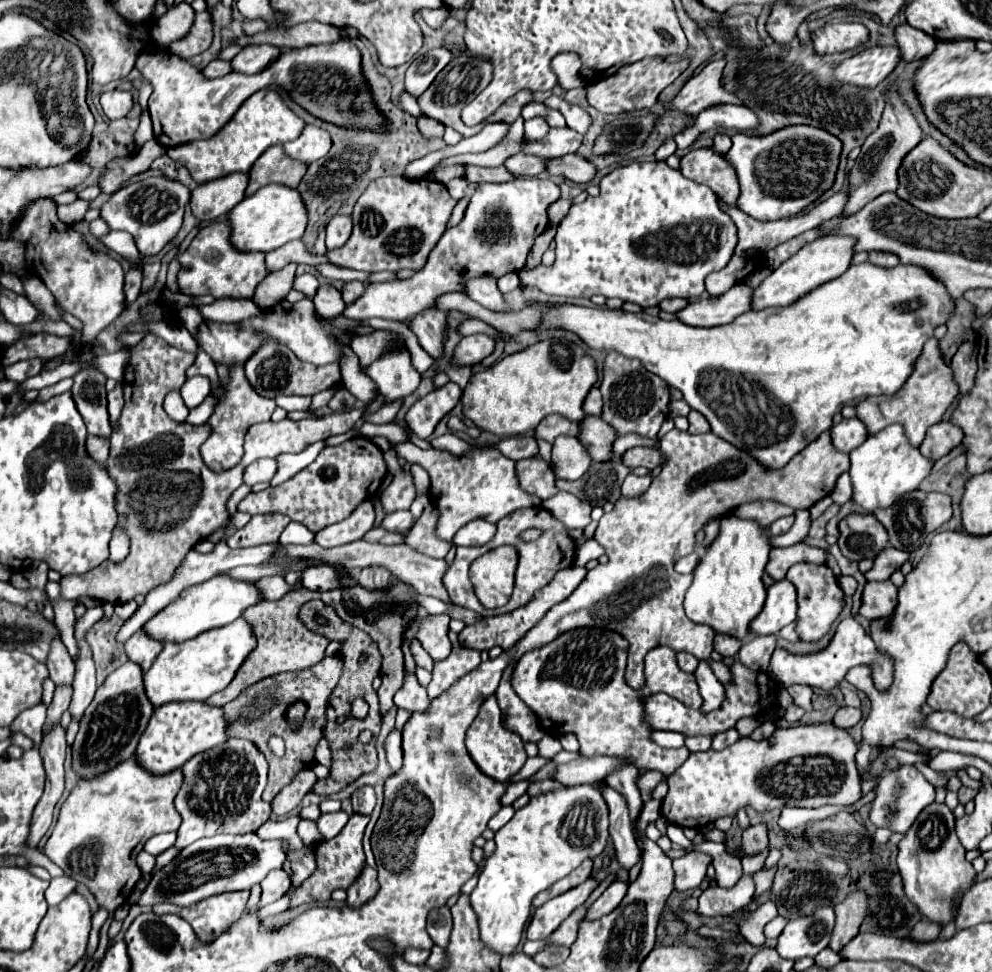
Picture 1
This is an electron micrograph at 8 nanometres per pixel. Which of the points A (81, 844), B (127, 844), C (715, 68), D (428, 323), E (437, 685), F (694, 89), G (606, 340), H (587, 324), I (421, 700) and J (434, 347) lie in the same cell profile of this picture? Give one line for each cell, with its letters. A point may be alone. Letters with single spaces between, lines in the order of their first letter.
A B
C F
D J
E
G H
I

